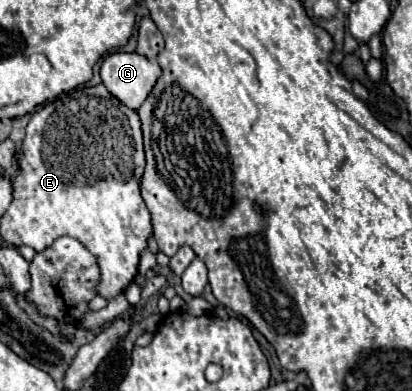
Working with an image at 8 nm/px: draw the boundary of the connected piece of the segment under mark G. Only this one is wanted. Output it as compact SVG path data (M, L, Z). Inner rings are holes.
M111 53L101 63L101 79L105 87L131 109L141 107L159 75L159 63L139 53Z

